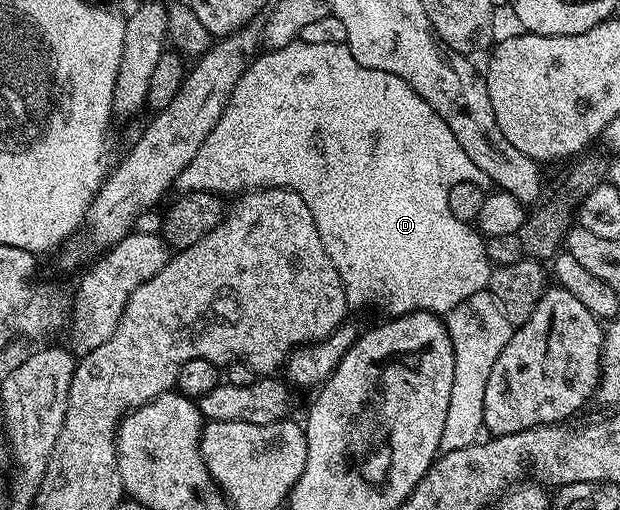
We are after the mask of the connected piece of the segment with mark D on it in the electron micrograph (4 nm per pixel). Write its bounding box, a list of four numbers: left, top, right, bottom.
[176,39,494,317]

